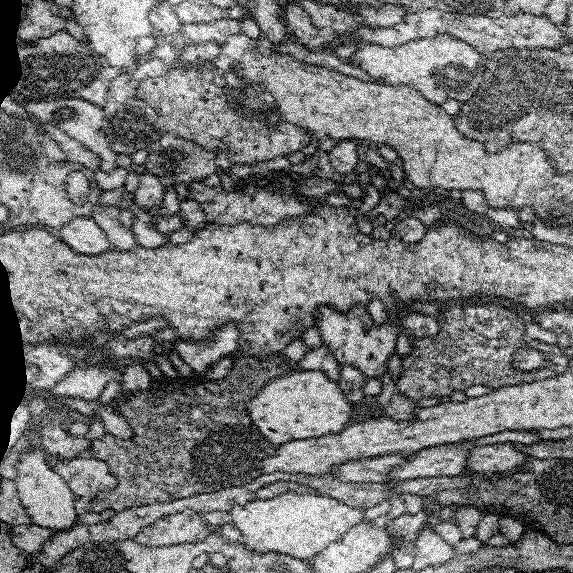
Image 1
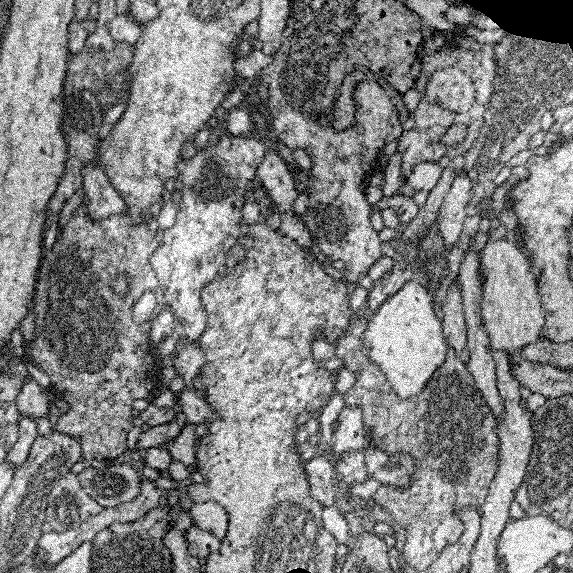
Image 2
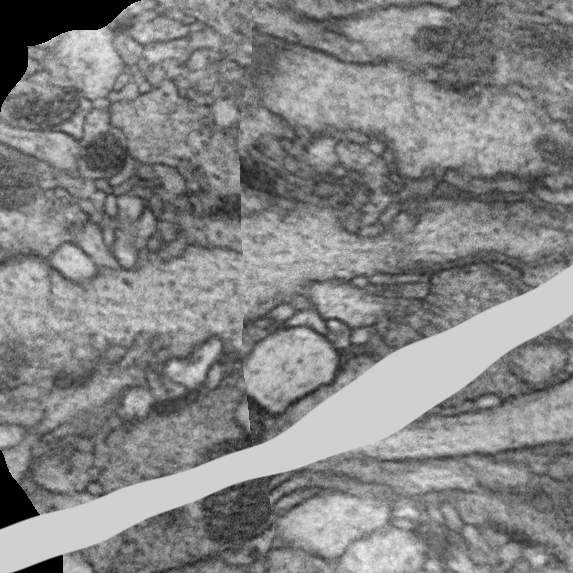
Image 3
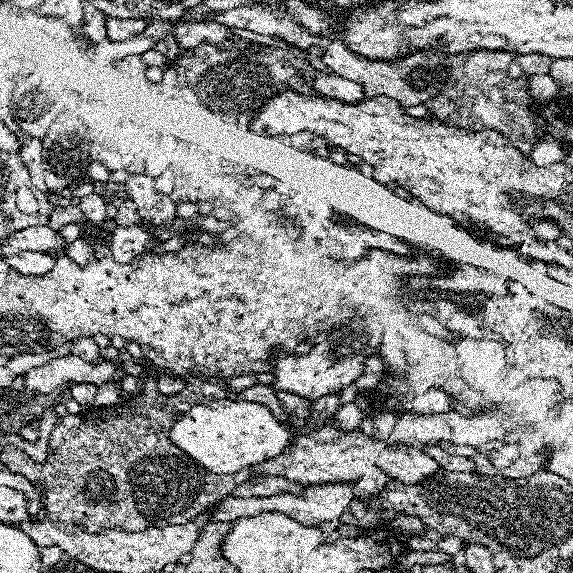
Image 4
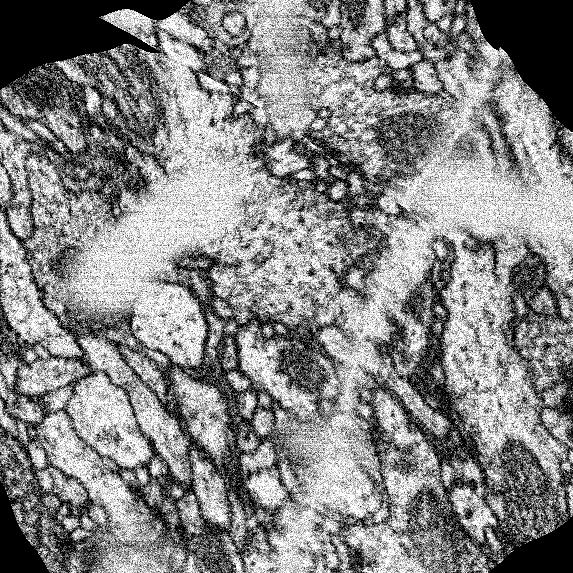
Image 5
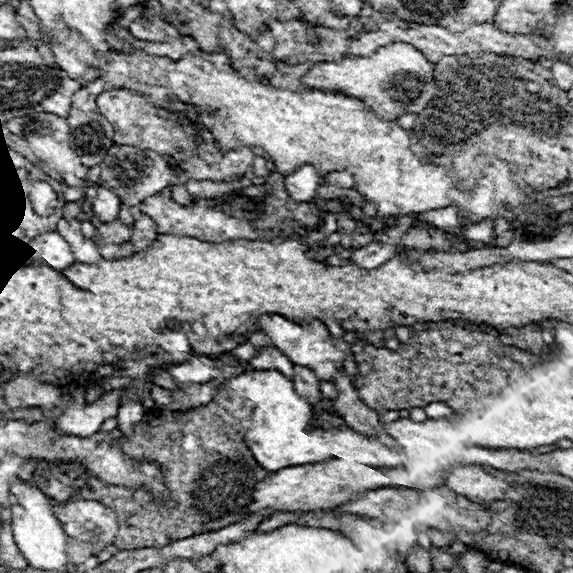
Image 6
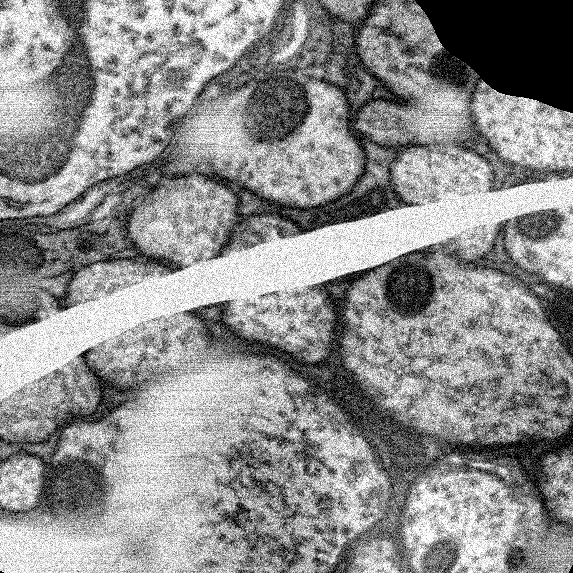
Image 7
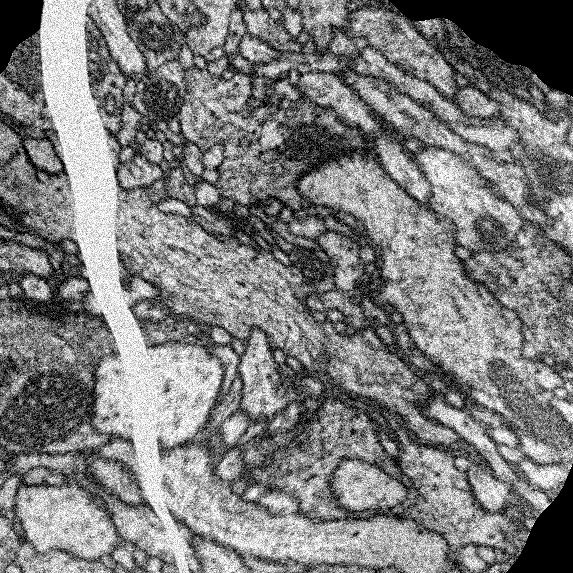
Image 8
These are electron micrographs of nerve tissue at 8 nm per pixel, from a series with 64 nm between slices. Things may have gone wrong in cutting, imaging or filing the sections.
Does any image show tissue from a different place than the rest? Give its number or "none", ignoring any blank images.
7

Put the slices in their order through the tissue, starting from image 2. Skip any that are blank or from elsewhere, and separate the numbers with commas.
2, 5, 4, 8, 3, 1, 6

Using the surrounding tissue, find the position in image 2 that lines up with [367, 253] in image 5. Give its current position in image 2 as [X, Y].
[220, 272]

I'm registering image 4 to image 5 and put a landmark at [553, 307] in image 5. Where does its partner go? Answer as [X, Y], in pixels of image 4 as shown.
[485, 58]

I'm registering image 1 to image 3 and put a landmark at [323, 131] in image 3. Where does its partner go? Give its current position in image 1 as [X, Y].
[342, 136]

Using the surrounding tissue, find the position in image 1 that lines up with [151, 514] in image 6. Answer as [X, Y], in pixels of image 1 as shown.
[155, 475]

